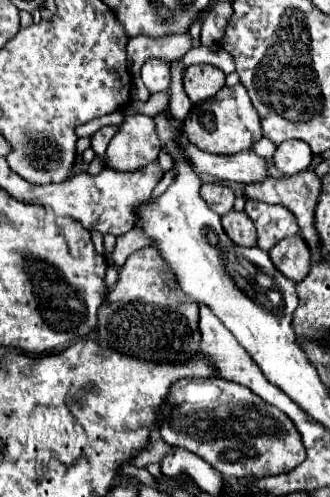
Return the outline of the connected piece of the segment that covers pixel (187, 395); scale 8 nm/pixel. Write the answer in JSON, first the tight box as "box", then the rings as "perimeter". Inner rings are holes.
{"box":[160,377,306,477],"perimeter":[[[220,377],[210,379],[180,379],[172,385],[170,399],[166,403],[166,419],[160,427],[160,435],[168,445],[184,447],[196,455],[200,455],[206,463],[218,469],[224,477],[268,477],[292,471],[306,457],[306,449],[302,445],[302,437],[294,427],[292,419],[280,409],[272,407],[270,421],[270,405],[252,393],[248,387],[240,383],[232,383]]]}

